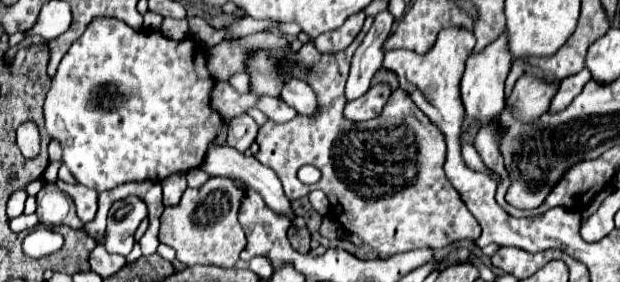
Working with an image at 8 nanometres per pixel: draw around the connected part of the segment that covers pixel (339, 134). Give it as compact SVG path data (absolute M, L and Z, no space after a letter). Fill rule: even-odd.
M368 16L356 40L346 50L336 54L322 54L312 42L304 44L298 52L292 52L290 42L272 32L258 32L234 42L226 40L206 48L204 52L210 72L222 80L228 80L228 76L234 72L246 72L244 64L256 52L276 52L276 62L282 64L284 76L306 80L306 84L310 84L314 90L318 98L318 108L314 114L298 114L286 124L268 120L256 138L260 150L254 154L254 158L276 172L276 176L282 180L284 194L290 200L298 200L312 190L322 190L328 196L332 214L340 226L356 234L380 258L390 258L394 254L424 246L444 248L464 238L474 240L480 236L480 224L466 204L462 204L462 198L442 172L442 132L438 132L438 128L426 120L426 114L414 104L406 90L396 88L382 114L374 120L350 122L344 118L344 86L348 66L354 50L362 44L370 26L372 18ZM324 74L328 74L328 84L322 84ZM304 164L314 164L322 172L322 178L314 186L304 186L296 178L296 170Z

